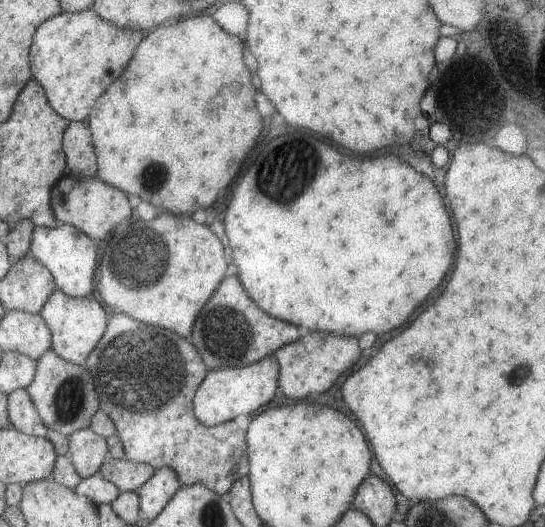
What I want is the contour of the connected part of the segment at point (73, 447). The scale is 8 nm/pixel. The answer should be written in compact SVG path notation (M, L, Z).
M89 427L72 432L68 437L67 457L81 479L98 472L108 459L106 438L95 434Z

